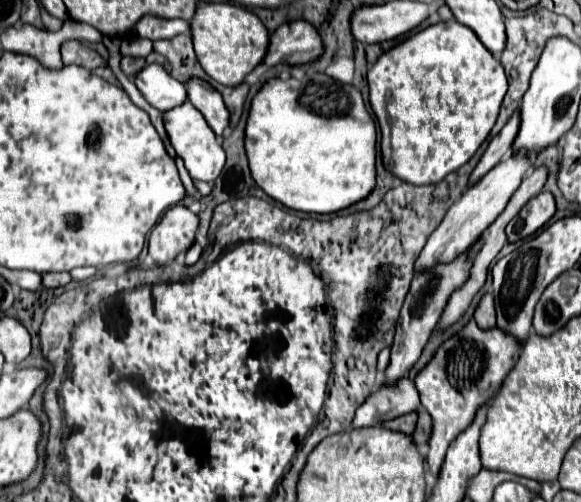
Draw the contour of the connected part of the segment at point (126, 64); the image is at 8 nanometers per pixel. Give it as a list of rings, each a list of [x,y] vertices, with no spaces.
[[[124,56],[124,58],[122,58],[122,72],[124,72],[126,76],[132,76],[132,78],[134,78],[134,74],[136,74],[144,64],[146,64],[144,58],[130,58],[130,56]]]

